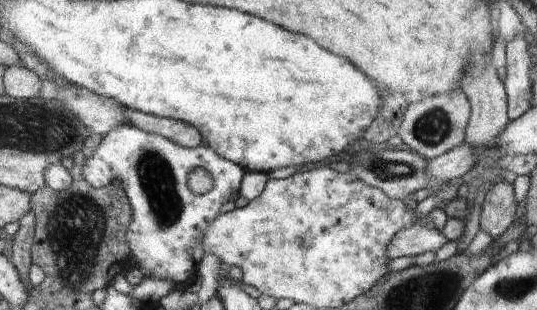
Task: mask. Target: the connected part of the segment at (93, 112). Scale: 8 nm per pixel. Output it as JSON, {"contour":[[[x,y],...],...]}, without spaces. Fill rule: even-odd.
{"contour":[[[44,81],[40,96],[61,101],[78,114],[87,126],[104,137],[114,128],[129,123],[125,107],[118,100],[104,97],[89,89],[83,90],[73,84],[64,84],[61,87],[54,81]]]}

